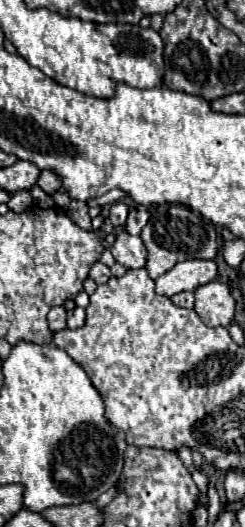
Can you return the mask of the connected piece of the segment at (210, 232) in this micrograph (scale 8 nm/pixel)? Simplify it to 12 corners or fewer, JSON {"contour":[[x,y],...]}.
{"contour":[[187,206],[153,208],[141,230],[153,280],[215,258],[215,226]]}

